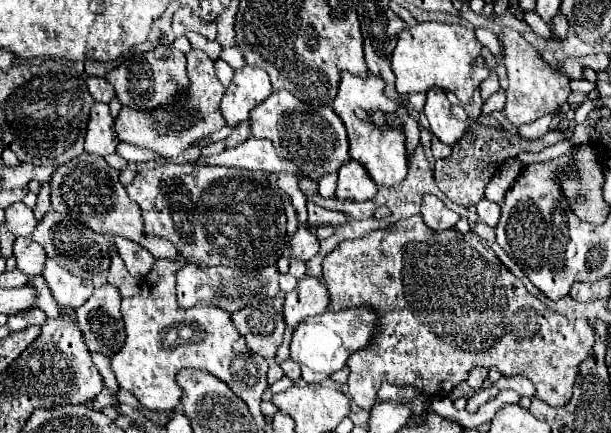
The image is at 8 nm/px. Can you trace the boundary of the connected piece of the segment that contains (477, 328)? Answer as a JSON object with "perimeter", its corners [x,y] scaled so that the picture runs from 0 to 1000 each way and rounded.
{"perimeter":[[[687,494],[655,508],[628,531],[612,531],[596,550],[553,564],[553,573],[527,605],[527,642],[540,679],[537,716],[556,721],[606,702],[606,711],[625,721],[625,776],[612,776],[606,804],[579,813],[566,836],[573,855],[566,882],[570,910],[599,952],[612,938],[625,882],[674,891],[700,919],[733,919],[733,910],[740,910],[740,901],[759,882],[779,845],[815,850],[825,868],[861,868],[877,896],[877,919],[900,938],[923,938],[933,928],[949,841],[972,799],[972,758],[962,739],[930,739],[897,716],[815,600],[795,554],[776,536],[710,536],[694,517]]]}

